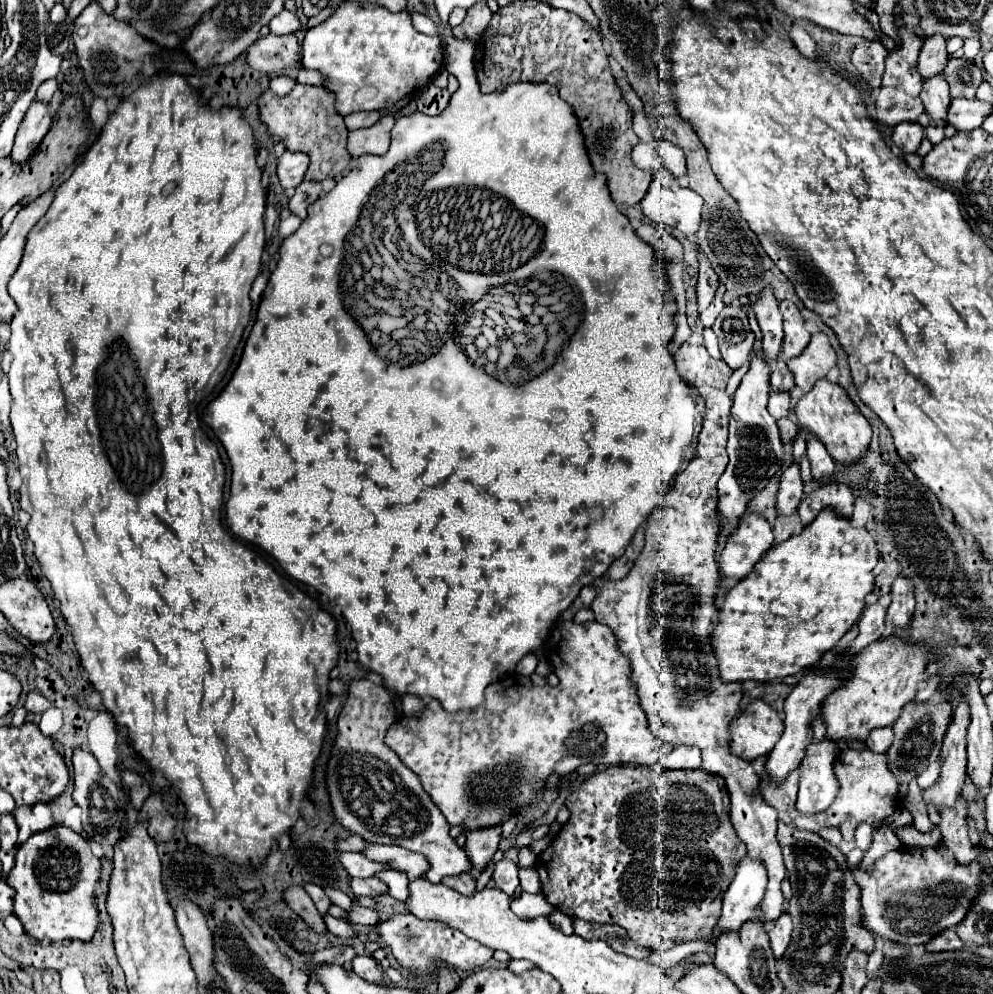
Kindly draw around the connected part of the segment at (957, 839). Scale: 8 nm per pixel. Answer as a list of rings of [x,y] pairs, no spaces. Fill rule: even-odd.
[[[957,801],[955,807],[945,807],[939,811],[941,823],[939,829],[943,833],[943,839],[937,847],[945,847],[955,853],[957,863],[969,865],[975,855],[971,851],[971,841],[967,837],[967,805],[963,801]]]

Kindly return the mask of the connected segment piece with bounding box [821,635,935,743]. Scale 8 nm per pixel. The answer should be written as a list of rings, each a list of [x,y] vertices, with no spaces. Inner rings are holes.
[[[895,635],[885,641],[871,643],[865,651],[857,653],[853,659],[851,681],[829,695],[821,709],[821,721],[827,727],[827,739],[839,741],[865,741],[869,731],[877,727],[887,727],[897,721],[901,707],[915,699],[917,685],[925,681],[925,667],[935,655],[919,645],[905,645]]]

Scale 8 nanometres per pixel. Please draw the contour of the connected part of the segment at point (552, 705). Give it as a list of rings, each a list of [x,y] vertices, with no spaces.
[[[563,621],[563,623],[555,626],[551,632],[555,632],[555,636],[561,637],[559,647],[548,647],[551,650],[553,672],[561,679],[557,687],[533,687],[529,677],[513,673],[509,677],[503,677],[497,683],[491,683],[487,687],[487,691],[485,691],[483,703],[473,713],[447,713],[435,699],[425,699],[427,707],[425,707],[425,711],[421,713],[419,719],[413,719],[413,717],[407,717],[407,721],[401,719],[395,725],[391,725],[391,729],[387,731],[385,743],[401,757],[403,765],[407,765],[421,779],[423,789],[429,793],[433,803],[441,809],[441,813],[445,815],[445,819],[449,821],[451,827],[465,825],[467,831],[497,827],[497,825],[505,823],[507,819],[511,819],[513,815],[523,813],[523,811],[535,807],[543,799],[543,787],[545,787],[547,777],[551,773],[567,775],[567,773],[575,771],[577,767],[581,767],[585,763],[595,763],[595,765],[621,765],[621,763],[627,765],[627,763],[633,763],[633,765],[649,765],[651,767],[651,765],[657,765],[673,749],[673,745],[669,745],[669,743],[665,745],[665,741],[661,741],[661,739],[651,735],[647,715],[645,715],[645,711],[639,705],[639,699],[637,699],[637,693],[635,693],[635,685],[629,679],[629,661],[625,661],[625,657],[619,653],[615,637],[613,637],[609,627],[605,627],[605,625],[597,623],[597,621],[587,621],[587,623],[581,623],[581,625],[577,625],[573,621]]]

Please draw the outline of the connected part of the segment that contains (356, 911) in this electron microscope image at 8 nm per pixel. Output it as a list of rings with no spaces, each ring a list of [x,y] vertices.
[[[355,903],[353,909],[347,911],[345,921],[347,921],[347,923],[353,923],[353,925],[373,925],[373,923],[379,923],[379,917],[377,917],[377,913],[375,913],[373,909],[359,907],[359,905]]]

